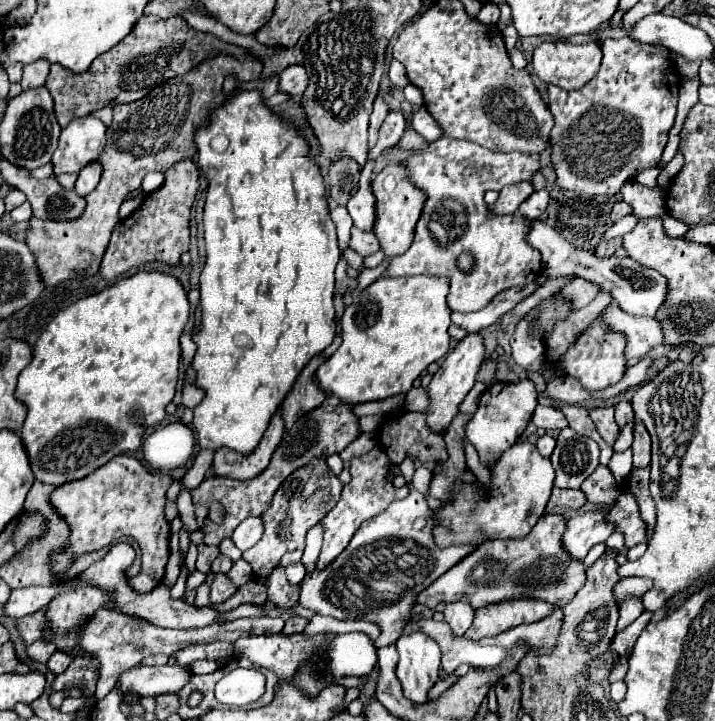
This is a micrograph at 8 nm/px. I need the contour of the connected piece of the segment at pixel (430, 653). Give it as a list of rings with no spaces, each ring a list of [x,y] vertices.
[[[413,632],[401,636],[395,642],[395,648],[399,652],[397,678],[405,698],[413,704],[429,702],[427,694],[439,680],[441,668],[441,650],[437,642],[423,632]]]

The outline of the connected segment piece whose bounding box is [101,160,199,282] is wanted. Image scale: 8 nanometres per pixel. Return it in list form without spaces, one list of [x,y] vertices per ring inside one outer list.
[[[193,160],[177,162],[165,172],[165,182],[159,190],[147,194],[143,204],[113,228],[111,242],[101,262],[101,278],[113,280],[133,268],[149,262],[165,262],[177,266],[181,254],[189,250],[189,216],[199,190],[199,168]]]

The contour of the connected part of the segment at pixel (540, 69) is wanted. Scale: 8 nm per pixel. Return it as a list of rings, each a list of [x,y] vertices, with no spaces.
[[[543,42],[533,52],[533,72],[539,80],[547,84],[555,84],[563,90],[575,90],[585,86],[601,66],[601,46],[597,42],[585,42],[585,44],[569,44],[569,42],[557,42],[549,44]]]

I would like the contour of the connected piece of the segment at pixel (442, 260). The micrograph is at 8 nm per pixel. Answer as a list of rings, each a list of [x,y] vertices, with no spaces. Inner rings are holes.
[[[439,138],[437,142],[431,142],[429,148],[425,148],[421,154],[409,154],[405,160],[405,170],[407,170],[407,180],[425,192],[427,200],[421,210],[421,218],[415,226],[415,238],[411,248],[401,254],[393,256],[391,266],[387,268],[385,276],[415,276],[415,274],[433,274],[433,276],[447,276],[451,278],[451,290],[447,296],[449,308],[457,312],[475,312],[487,306],[491,298],[505,288],[511,286],[525,286],[535,280],[535,276],[541,274],[541,254],[527,242],[527,232],[529,232],[529,220],[519,214],[505,215],[503,218],[489,218],[487,214],[487,204],[483,200],[487,190],[501,190],[503,186],[509,184],[519,184],[519,182],[529,182],[533,174],[539,170],[539,156],[537,154],[525,154],[525,152],[493,152],[483,146],[477,146],[467,140],[455,140],[455,138]],[[433,222],[433,234],[429,230],[429,224]],[[469,250],[475,258],[475,268],[473,272],[465,274],[457,268],[457,256],[461,252]]]

